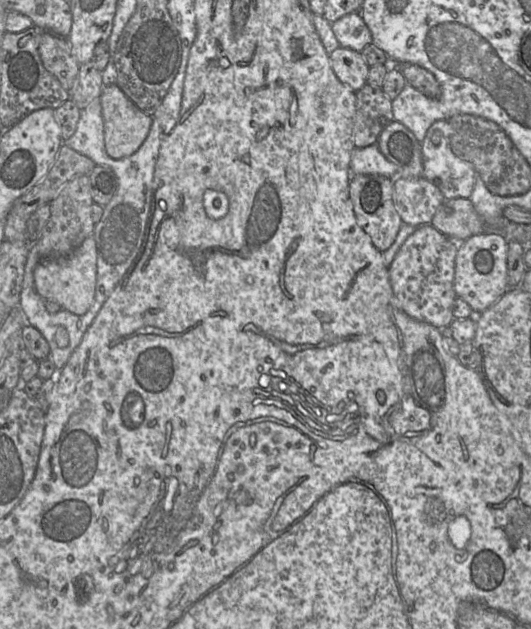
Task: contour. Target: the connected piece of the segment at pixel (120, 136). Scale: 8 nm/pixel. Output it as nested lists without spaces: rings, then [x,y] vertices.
[[[116,84],[104,86],[100,101],[106,153],[113,159],[133,155],[150,132],[152,116],[136,108]]]

